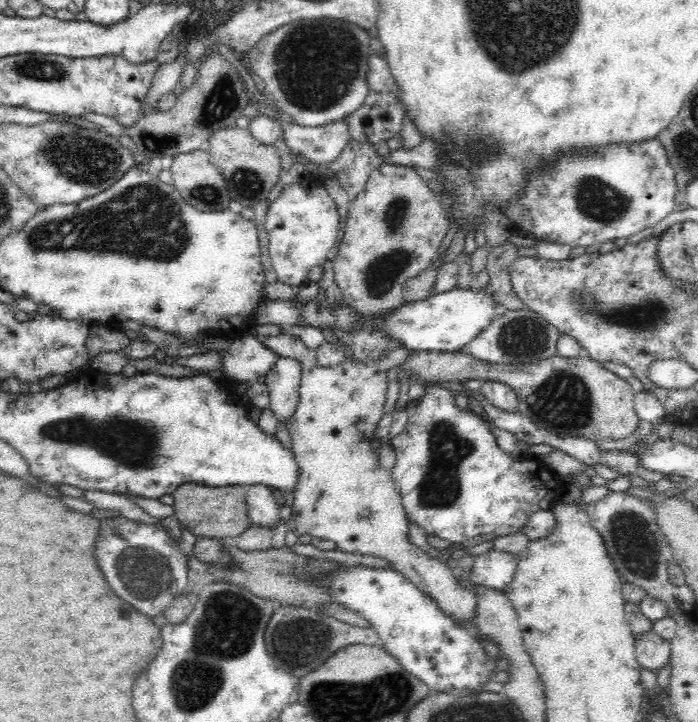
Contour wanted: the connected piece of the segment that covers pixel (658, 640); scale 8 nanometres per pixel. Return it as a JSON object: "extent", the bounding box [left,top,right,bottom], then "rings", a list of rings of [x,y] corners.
{"extent":[636,630,671,677],"rings":[[[653,630],[636,638],[636,658],[642,669],[650,670],[658,677],[660,670],[666,668],[671,657],[671,641],[664,640]]]}

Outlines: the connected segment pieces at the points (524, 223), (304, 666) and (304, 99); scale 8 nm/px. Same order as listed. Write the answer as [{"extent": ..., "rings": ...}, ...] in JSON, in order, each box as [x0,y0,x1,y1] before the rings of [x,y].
[{"extent":[504,138,676,249],"rings":[[[652,138],[630,146],[612,145],[598,156],[586,154],[586,150],[576,150],[576,156],[566,154],[554,168],[528,176],[524,194],[504,213],[512,219],[514,228],[531,232],[539,240],[570,246],[570,249],[586,249],[592,244],[618,240],[618,237],[628,238],[656,226],[675,210],[676,192],[674,171],[665,150],[657,138]]]},{"extent":[265,605,378,679],"rings":[[[283,605],[276,608],[265,630],[267,653],[274,664],[299,679],[318,670],[338,649],[353,644],[378,644],[378,637],[370,627],[350,625],[302,606]]]},{"extent":[245,18,372,126],"rings":[[[330,18],[295,21],[266,34],[245,56],[251,70],[265,82],[266,93],[293,123],[324,126],[346,120],[362,106],[367,97],[366,67],[372,55],[371,37],[367,31],[355,24]]]}]

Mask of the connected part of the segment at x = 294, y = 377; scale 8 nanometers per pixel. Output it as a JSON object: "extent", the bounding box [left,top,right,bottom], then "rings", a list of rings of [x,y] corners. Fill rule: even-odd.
{"extent":[265,358,300,420],"rings":[[[278,358],[272,370],[265,376],[270,389],[270,409],[280,420],[290,420],[299,402],[300,364],[295,359]]]}

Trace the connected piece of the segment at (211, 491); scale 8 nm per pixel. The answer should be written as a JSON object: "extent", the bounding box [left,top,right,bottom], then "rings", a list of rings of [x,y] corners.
{"extent":[171,483,251,540],"rings":[[[189,483],[178,487],[171,496],[174,518],[178,519],[182,529],[188,530],[196,538],[222,540],[238,537],[251,526],[247,516],[247,493],[244,494],[242,486],[210,487]]]}

